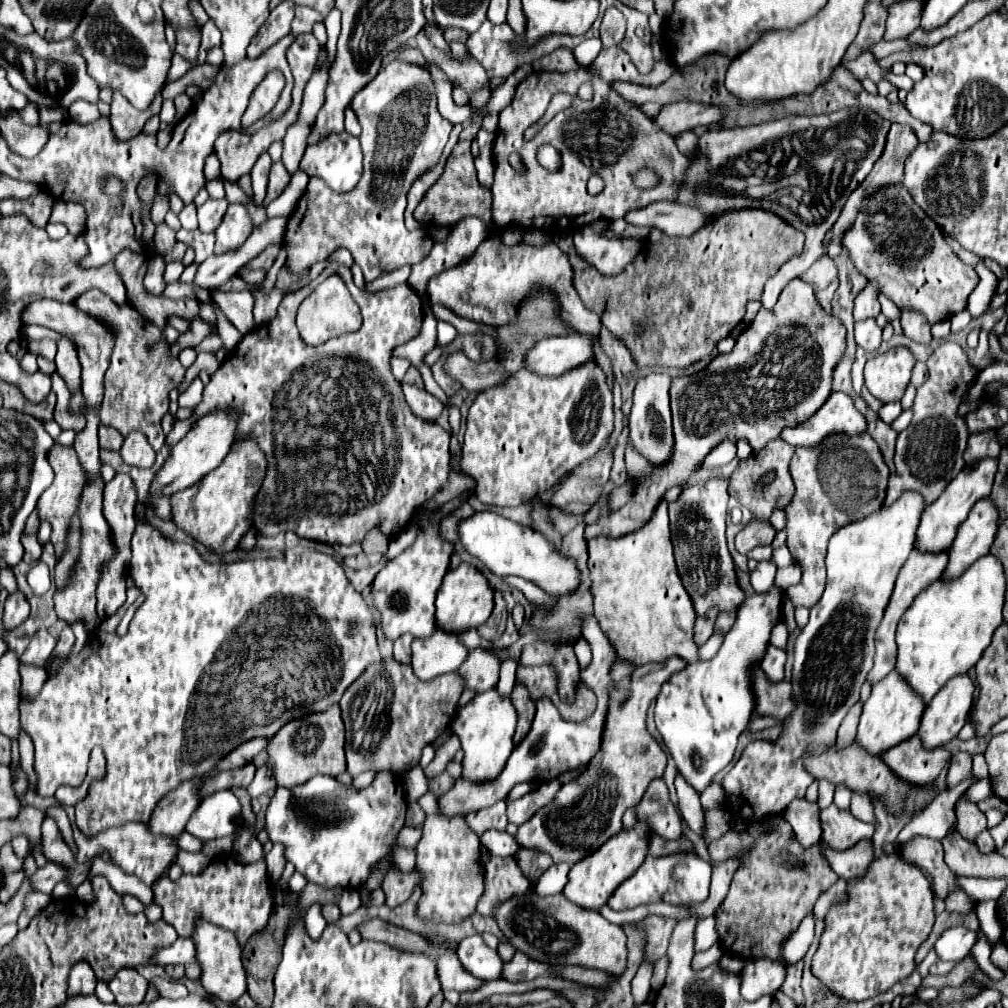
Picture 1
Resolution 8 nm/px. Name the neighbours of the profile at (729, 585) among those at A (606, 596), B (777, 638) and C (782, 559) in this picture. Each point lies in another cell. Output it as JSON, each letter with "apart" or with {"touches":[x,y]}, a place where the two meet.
{"A":{"touches":[678,574]},"B":"apart","C":"apart"}

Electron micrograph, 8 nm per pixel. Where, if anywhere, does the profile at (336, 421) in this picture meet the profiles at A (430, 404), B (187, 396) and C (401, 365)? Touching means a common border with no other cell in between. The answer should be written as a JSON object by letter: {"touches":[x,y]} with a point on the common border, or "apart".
{"A":{"touches":[411,410]},"B":{"touches":[201,397]},"C":{"touches":[392,371]}}

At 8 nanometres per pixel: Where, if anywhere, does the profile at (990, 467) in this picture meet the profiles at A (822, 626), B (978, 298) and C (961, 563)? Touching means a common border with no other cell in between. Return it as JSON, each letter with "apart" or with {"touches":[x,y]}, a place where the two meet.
{"A":{"touches":[918,527]},"B":"apart","C":{"touches":[966,519]}}

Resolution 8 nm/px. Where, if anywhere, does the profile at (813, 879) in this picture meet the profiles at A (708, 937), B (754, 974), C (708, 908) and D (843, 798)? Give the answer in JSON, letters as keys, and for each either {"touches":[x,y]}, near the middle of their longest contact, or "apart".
{"A":{"touches":[716,928]},"B":{"touches":[766,957]},"C":{"touches":[731,878]},"D":"apart"}

